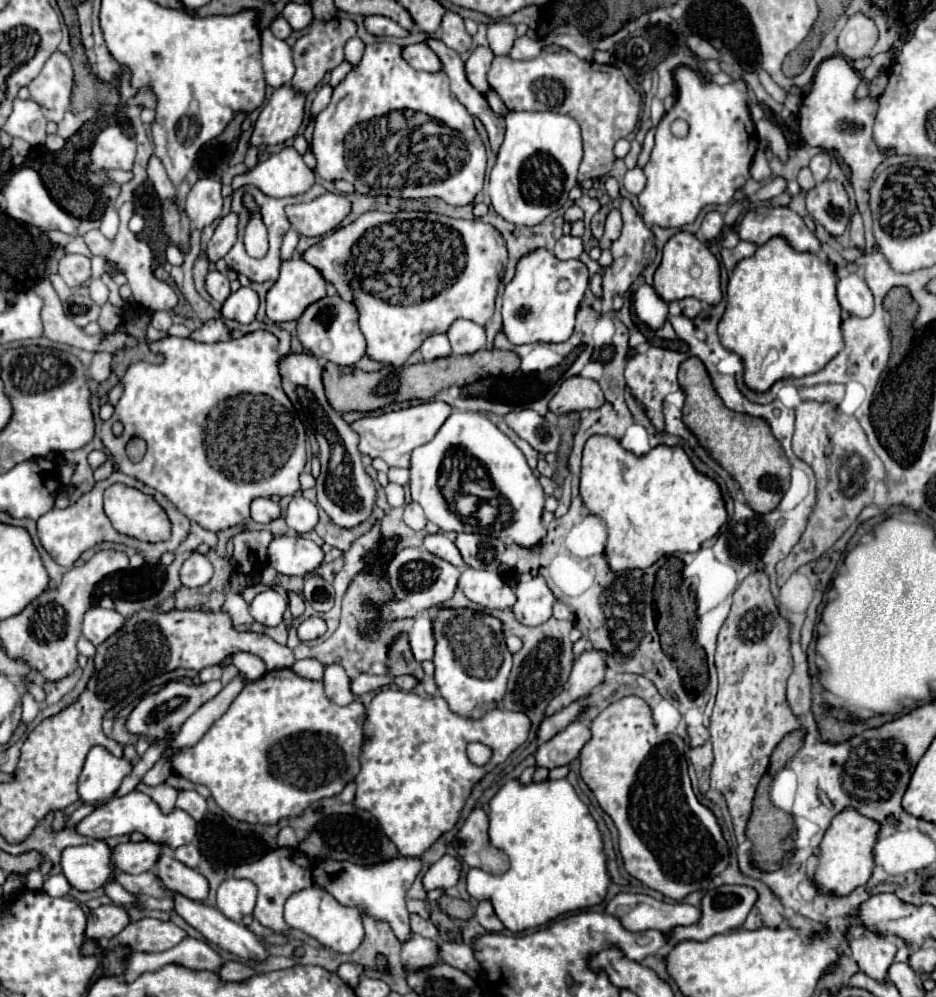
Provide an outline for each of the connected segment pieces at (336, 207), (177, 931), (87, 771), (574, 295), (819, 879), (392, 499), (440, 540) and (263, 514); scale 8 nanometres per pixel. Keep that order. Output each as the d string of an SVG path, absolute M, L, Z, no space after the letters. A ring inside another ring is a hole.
M324 193L312 201L286 207L290 225L306 237L318 237L336 229L352 211L348 197L340 193Z
M140 919L130 921L118 935L118 943L128 945L132 951L156 953L166 951L186 939L186 931L174 923L160 921L160 919Z
M96 745L90 749L82 775L80 775L80 799L84 803L106 803L120 787L122 779L132 771L126 759L114 757L106 747Z
M534 249L520 257L516 265L514 279L506 285L502 295L502 319L504 333L514 345L524 343L562 343L566 341L576 323L576 311L588 287L588 267L580 259L560 261L548 249ZM568 283L566 291L560 291L558 285Z
M854 807L842 809L828 827L822 843L820 843L820 863L816 867L814 879L816 883L828 891L838 895L848 895L860 885L866 885L874 871L874 845L880 833L880 823L856 811Z
M388 483L386 497L388 497L388 503L392 507L402 507L404 505L404 489L400 485L396 485L396 483Z
M442 533L428 535L428 537L424 539L424 547L426 547L430 553L442 557L444 561L448 561L448 563L452 563L452 565L456 565L456 567L466 567L464 559L462 559L462 555L460 555L460 551L458 551L458 547L456 547L450 539L446 539Z
M258 497L250 505L250 517L256 523L270 523L280 517L280 505L268 497Z

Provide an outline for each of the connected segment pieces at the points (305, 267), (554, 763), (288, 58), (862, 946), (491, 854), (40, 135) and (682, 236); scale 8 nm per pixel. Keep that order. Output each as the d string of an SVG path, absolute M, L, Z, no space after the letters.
M294 255L292 259L282 261L280 277L278 277L278 281L272 285L272 289L266 295L266 315L274 323L294 321L294 319L298 319L302 315L302 311L310 303L322 299L324 295L326 295L326 281L324 281L322 273L316 267L312 267L310 263L306 263L302 255Z
M572 721L564 731L560 731L548 743L538 746L534 753L536 765L548 769L568 765L578 757L578 753L588 741L590 741L590 729L580 721Z
M270 27L262 29L262 67L264 67L266 83L272 87L290 83L294 75L292 49L286 41L272 35Z
M850 923L848 945L854 961L868 977L878 981L886 979L886 971L894 961L896 947L884 935L870 931L860 923Z
M476 807L466 823L462 825L462 829L458 831L458 835L452 841L458 857L468 865L468 867L476 867L482 871L506 871L508 869L508 859L506 855L490 845L490 837L488 837L488 815Z
M14 99L14 109L4 123L4 131L12 137L20 137L30 145L44 145L46 141L46 117L32 99Z
M680 231L674 237L670 237L668 243L664 245L662 263L654 273L654 289L666 303L680 301L686 297L696 297L698 301L706 301L710 305L716 305L722 299L720 263L710 253L710 249L704 241L700 241L696 235L692 235L688 231Z

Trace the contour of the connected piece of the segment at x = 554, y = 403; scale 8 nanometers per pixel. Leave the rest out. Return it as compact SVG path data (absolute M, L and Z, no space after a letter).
M580 375L570 377L562 383L560 391L550 401L550 411L556 415L584 411L584 409L598 409L604 403L604 393L600 385L592 379L584 379Z

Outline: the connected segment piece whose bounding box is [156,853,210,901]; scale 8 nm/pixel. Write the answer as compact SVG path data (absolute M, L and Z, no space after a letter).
M164 853L158 859L158 879L162 885L174 893L180 893L192 901L206 901L208 899L208 881L198 871L178 863L172 855Z

